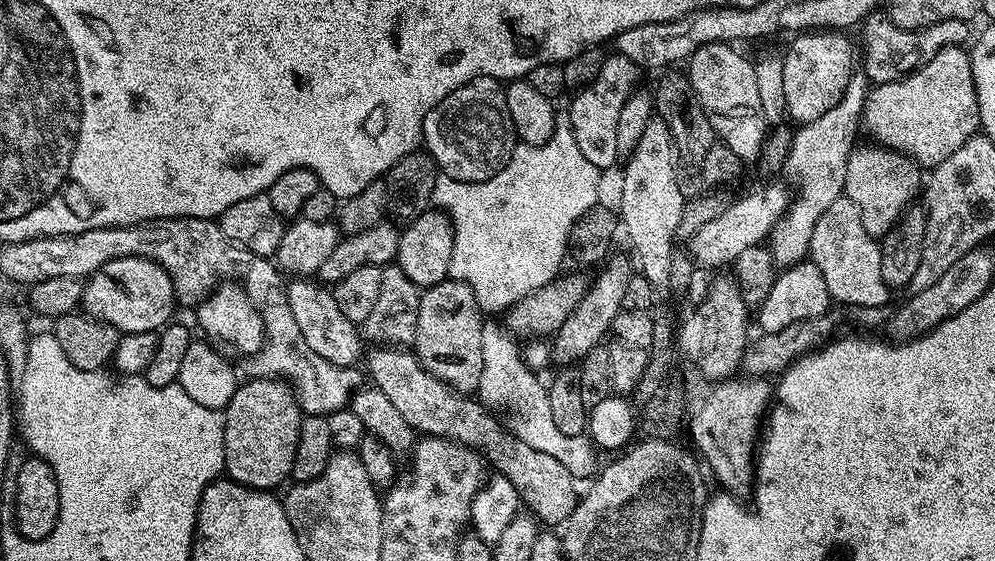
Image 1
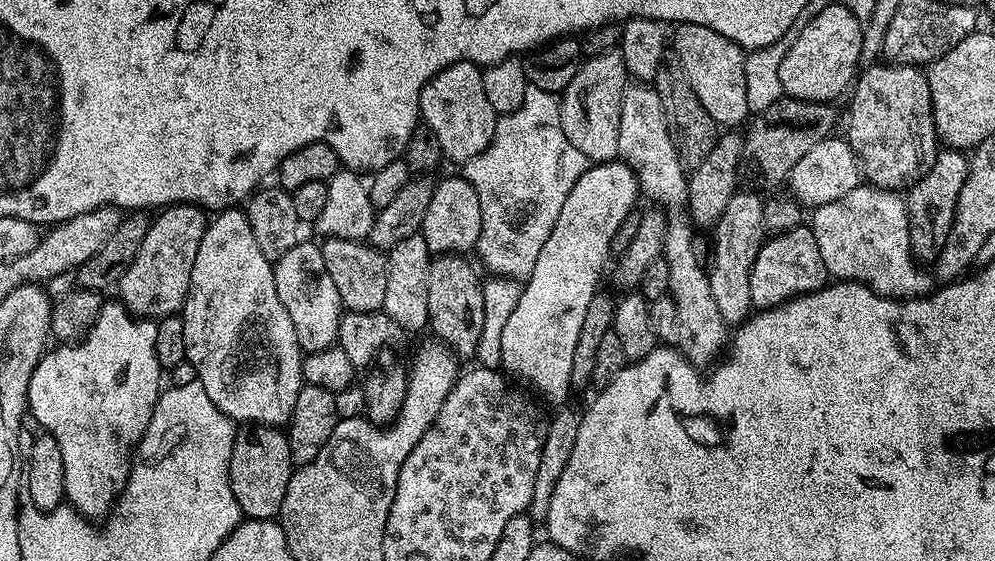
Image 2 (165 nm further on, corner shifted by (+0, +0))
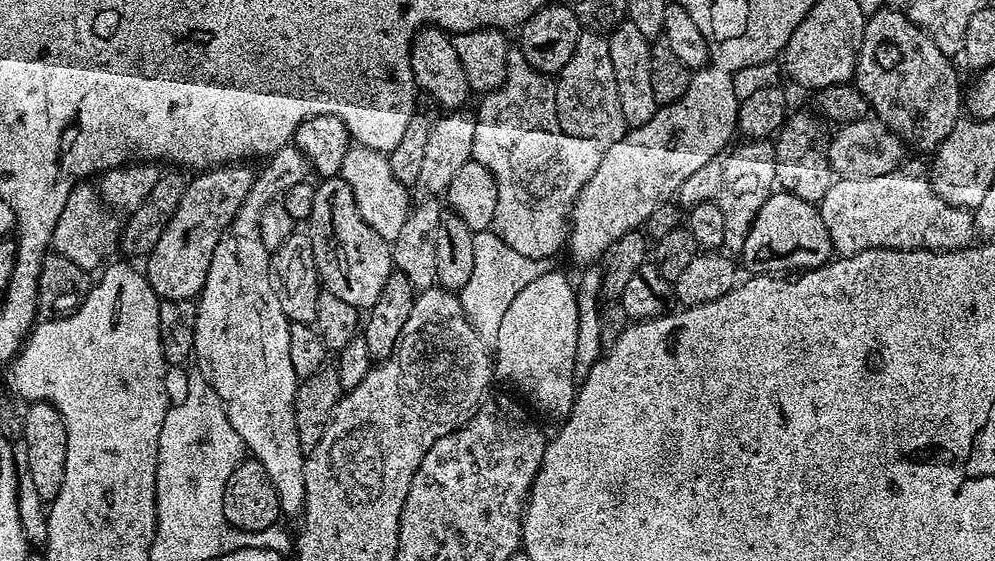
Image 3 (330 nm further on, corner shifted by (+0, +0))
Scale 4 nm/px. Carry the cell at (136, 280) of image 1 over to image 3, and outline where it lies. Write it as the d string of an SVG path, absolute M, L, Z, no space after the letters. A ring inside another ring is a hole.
M221 166L201 171L188 180L188 188L182 194L182 202L178 202L178 210L174 218L162 230L162 238L158 238L158 246L146 257L146 275L154 294L161 300L191 300L199 297L202 286L206 282L206 274L210 274L210 258L214 258L214 248L222 238L222 234L234 222L242 202L250 194L254 172L248 166Z

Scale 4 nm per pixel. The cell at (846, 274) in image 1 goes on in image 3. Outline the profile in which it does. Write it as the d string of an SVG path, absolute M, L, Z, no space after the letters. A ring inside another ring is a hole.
M909 159L890 174L878 174L878 178L836 178L830 190L819 202L822 222L830 234L833 253L853 256L862 250L889 248L899 252L913 252L921 248L926 252L953 252L973 247L977 239L976 217L969 209L948 205L934 192L929 180L929 169L918 161Z

